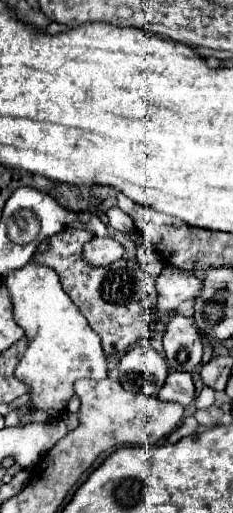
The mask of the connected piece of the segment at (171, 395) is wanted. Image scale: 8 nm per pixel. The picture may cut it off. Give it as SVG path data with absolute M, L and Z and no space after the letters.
M173 371L169 373L165 385L159 391L159 399L163 401L175 401L187 407L195 399L195 385L191 373L185 371Z

